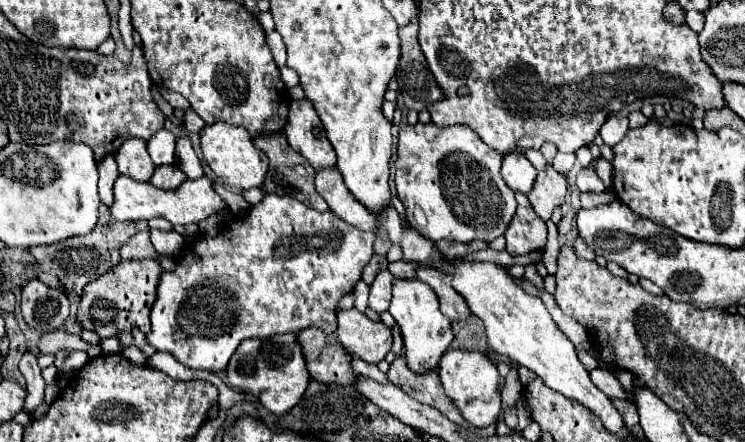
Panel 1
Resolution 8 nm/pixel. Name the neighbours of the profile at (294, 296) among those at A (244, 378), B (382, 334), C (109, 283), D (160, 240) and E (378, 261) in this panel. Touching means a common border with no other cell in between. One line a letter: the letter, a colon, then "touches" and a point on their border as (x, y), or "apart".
A: touches (255, 338)
B: touches (336, 321)
C: touches (153, 303)
D: touches (180, 249)
E: touches (365, 266)

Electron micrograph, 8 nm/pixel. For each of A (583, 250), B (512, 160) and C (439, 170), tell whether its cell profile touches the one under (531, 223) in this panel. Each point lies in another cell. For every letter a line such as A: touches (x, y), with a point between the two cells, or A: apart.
A: apart
B: touches (521, 192)
C: touches (513, 214)

